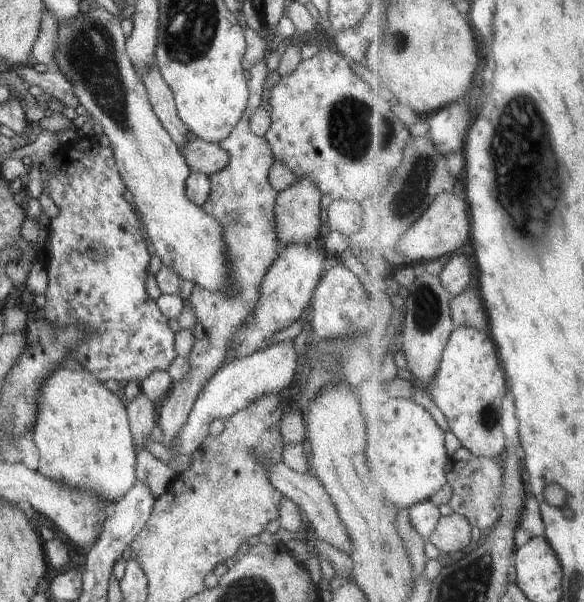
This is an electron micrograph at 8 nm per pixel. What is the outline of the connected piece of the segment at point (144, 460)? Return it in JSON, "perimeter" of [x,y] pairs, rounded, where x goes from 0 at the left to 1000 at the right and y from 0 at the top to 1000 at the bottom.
{"perimeter":[[[252,746],[236,748],[233,756],[235,801],[245,802],[257,814],[259,824],[271,829],[288,816],[305,786],[284,767],[264,761]]]}

